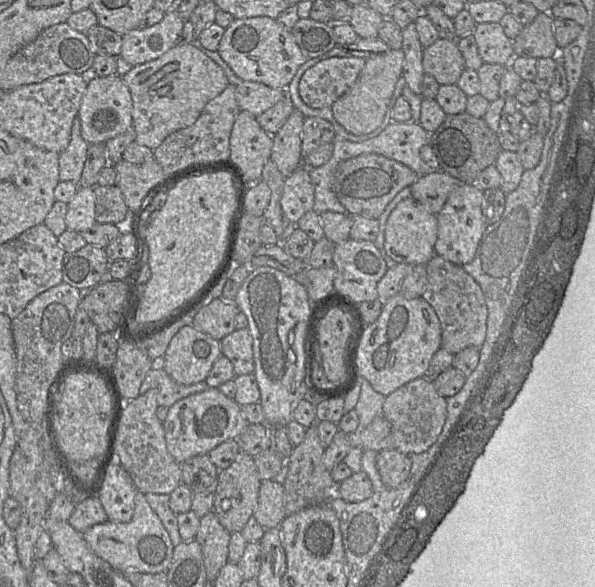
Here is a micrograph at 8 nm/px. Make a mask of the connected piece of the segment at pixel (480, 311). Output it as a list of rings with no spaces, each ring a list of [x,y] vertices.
[[[438,255],[426,264],[427,282],[423,298],[435,311],[441,328],[441,347],[455,354],[467,347],[479,348],[486,335],[487,307],[477,282],[463,269]]]

